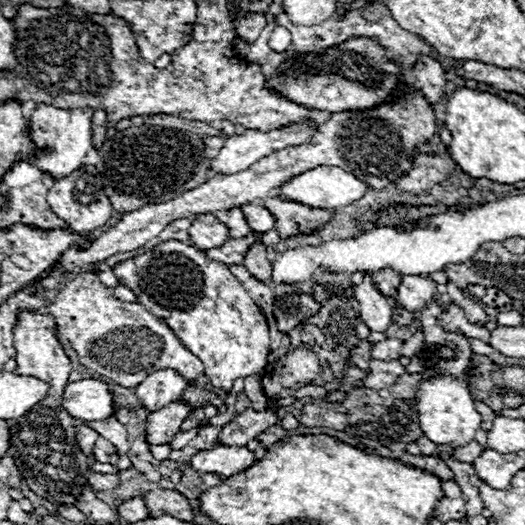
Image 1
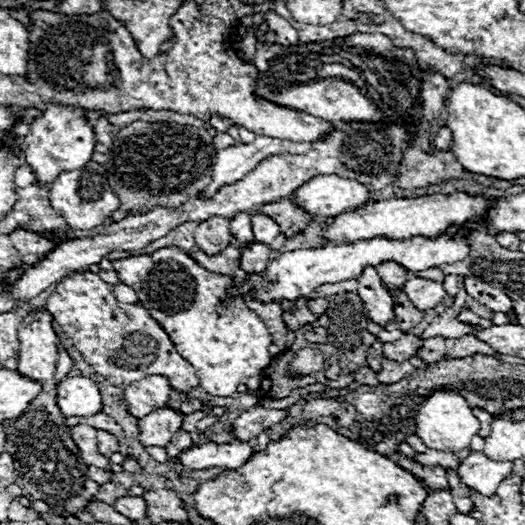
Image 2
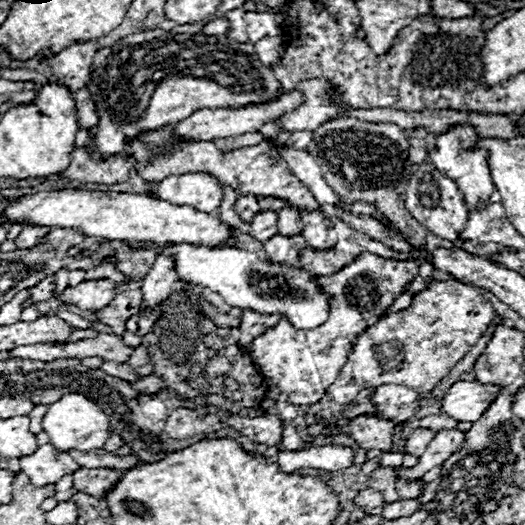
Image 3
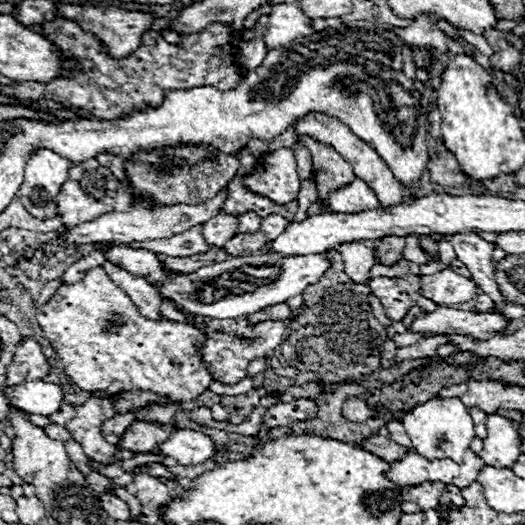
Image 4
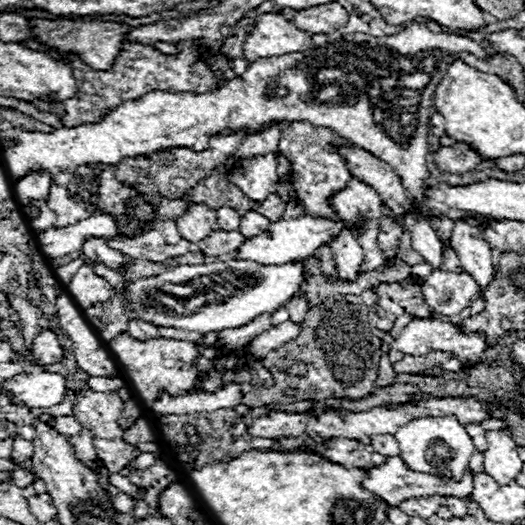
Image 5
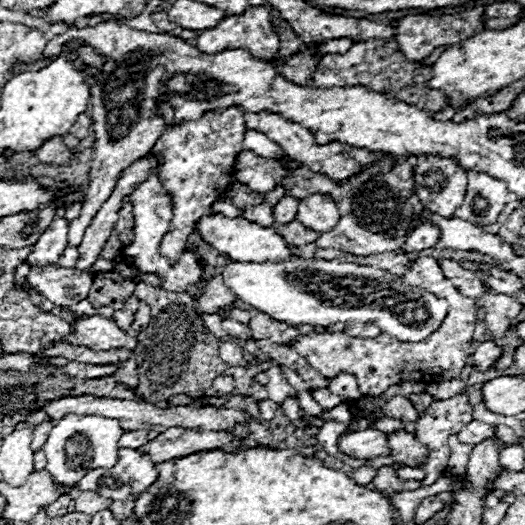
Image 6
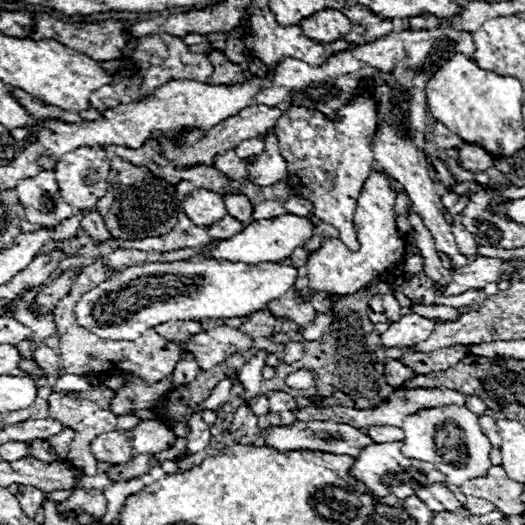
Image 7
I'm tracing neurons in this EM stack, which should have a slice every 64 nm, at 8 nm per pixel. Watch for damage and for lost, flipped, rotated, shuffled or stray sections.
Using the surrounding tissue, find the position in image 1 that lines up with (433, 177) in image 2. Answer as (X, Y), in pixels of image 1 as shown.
(435, 176)

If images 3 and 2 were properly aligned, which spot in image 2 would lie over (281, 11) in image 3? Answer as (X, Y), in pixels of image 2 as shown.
(236, 18)

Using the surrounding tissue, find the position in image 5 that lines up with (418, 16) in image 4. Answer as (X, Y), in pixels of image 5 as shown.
(415, 26)

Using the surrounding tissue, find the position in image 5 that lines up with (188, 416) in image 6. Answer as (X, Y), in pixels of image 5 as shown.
(325, 422)

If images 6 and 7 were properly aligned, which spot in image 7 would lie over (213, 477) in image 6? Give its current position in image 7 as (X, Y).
(303, 471)

